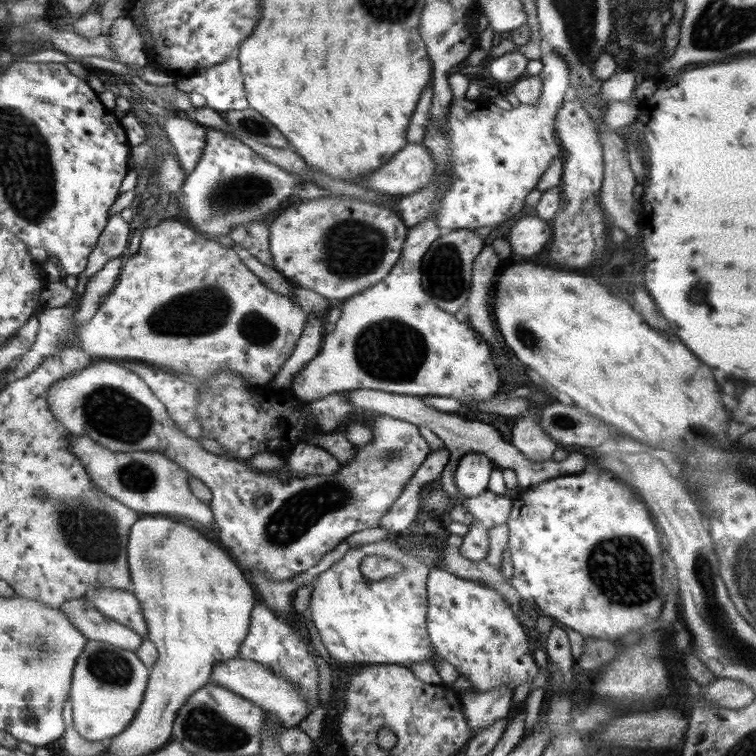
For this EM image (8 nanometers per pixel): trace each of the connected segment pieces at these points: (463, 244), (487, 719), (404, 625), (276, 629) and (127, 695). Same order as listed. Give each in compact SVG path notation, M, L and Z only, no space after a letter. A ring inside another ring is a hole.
M451 229L430 245L422 259L421 283L438 308L454 315L467 302L471 295L474 259L486 243L482 236L474 234L474 229Z
M503 684L488 692L472 691L470 698L463 700L463 716L473 735L511 714L513 690Z
M427 535L413 537L408 543L411 546L403 542L395 544L394 540L386 538L384 541L350 547L342 560L321 572L314 580L309 616L330 656L342 662L343 667L346 664L394 664L408 667L411 663L428 663L437 659L426 630L427 583L430 568L438 566L441 550L428 540L424 542L422 539L426 537ZM369 554L380 554L396 560L404 566L404 569L394 576L387 576L381 580L368 580L362 574L361 562Z
M255 605L252 608L250 626L246 638L239 648L239 657L255 660L263 664L267 670L271 670L280 678L287 678L299 686L301 695L313 706L322 706L319 697L319 680L317 662L313 659L311 648L306 639L299 639L295 630L278 614L264 605Z
M87 640L75 660L70 689L73 726L78 734L92 743L108 742L124 732L140 708L150 670L131 650L99 640Z

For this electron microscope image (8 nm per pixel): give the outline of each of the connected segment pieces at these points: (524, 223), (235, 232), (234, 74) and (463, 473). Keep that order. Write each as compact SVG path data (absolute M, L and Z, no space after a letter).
M521 217L512 226L508 242L514 254L520 256L534 256L544 248L544 244L553 236L553 230L549 222L540 217Z
M251 220L251 222L245 222L231 228L228 235L234 240L235 244L249 250L252 256L260 260L260 263L273 268L273 258L269 249L269 234L270 231L266 222L263 222L263 220Z
M237 58L215 64L197 75L176 77L180 92L197 92L206 99L206 108L218 113L228 110L244 110L249 107L246 89Z
M469 452L460 460L454 472L454 484L456 490L466 496L474 498L478 494L487 491L490 474L496 468L491 460L482 453Z

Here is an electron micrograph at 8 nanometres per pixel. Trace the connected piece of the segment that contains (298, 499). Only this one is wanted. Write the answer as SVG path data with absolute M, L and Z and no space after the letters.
M94 362L86 368L71 372L49 386L47 401L52 414L72 435L89 436L94 442L114 452L148 450L165 454L188 474L198 478L212 494L210 509L220 529L221 546L230 552L247 575L257 570L276 582L293 579L297 574L316 566L327 552L348 536L379 528L382 517L396 504L403 488L431 451L415 424L377 414L371 428L372 440L365 445L355 446L355 456L348 462L340 463L340 469L336 469L336 472L328 476L305 476L282 482L277 474L256 472L247 461L206 451L198 441L186 436L178 428L165 404L150 387L135 372L121 364Z

